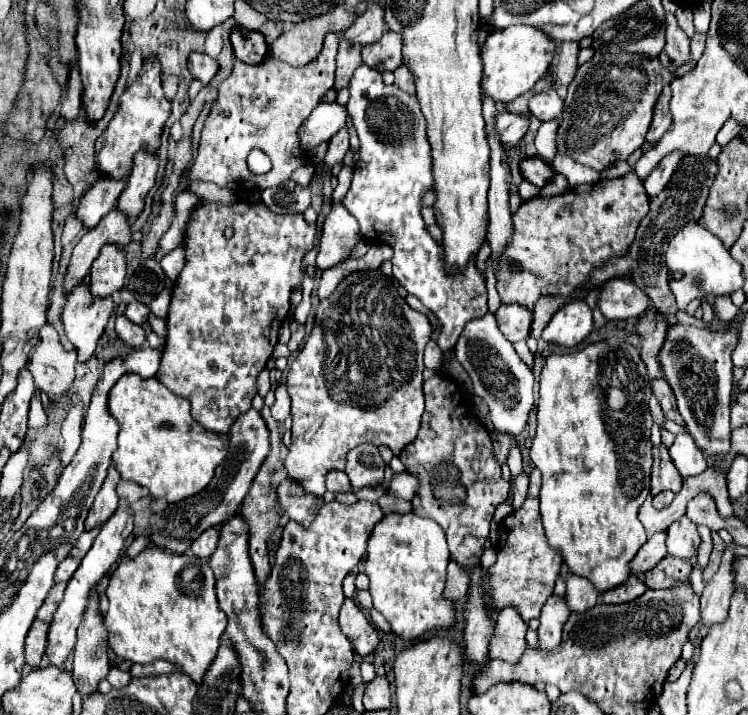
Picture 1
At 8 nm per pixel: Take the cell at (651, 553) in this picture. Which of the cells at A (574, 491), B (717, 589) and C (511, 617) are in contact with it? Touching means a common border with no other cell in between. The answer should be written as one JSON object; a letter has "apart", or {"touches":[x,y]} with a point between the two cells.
{"A":{"touches":[635,555]},"B":"apart","C":"apart"}

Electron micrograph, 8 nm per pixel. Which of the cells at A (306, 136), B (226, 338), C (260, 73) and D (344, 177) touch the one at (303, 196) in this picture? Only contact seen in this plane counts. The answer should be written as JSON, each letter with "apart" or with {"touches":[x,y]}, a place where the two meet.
{"A":"apart","B":{"touches":[279,213]},"C":{"touches":[276,185]},"D":"apart"}

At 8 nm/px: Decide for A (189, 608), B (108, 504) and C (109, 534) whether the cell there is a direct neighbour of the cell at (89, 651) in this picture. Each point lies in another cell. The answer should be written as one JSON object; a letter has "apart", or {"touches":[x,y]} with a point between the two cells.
{"A":{"touches":[107,634]},"B":"apart","C":{"touches":[81,620]}}

